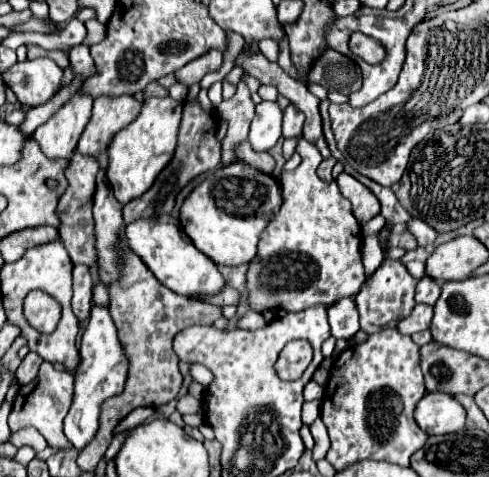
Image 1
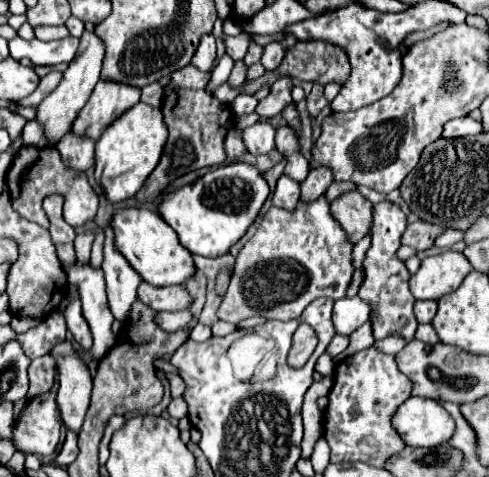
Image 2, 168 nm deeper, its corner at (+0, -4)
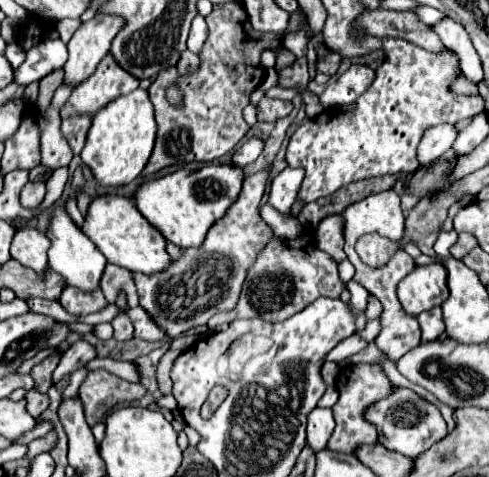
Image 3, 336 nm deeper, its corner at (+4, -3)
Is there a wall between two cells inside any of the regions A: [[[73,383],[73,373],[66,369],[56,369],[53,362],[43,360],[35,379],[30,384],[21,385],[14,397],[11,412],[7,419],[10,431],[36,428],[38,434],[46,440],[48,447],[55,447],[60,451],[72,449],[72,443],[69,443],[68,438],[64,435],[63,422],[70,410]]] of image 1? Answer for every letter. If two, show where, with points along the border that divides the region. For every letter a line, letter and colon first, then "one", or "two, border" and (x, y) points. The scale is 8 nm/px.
A: one

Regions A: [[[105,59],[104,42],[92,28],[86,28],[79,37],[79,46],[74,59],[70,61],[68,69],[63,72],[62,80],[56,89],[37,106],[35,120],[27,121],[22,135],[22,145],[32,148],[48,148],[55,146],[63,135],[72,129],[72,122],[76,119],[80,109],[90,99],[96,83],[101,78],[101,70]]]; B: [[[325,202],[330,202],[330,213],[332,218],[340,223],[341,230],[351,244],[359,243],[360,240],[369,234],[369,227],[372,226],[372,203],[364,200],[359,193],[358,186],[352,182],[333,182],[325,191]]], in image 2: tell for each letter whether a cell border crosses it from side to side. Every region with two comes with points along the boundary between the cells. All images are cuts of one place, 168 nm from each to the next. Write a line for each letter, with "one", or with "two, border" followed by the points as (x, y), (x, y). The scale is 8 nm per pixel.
A: two, border (35, 120), (42, 126), (44, 137), (51, 145)
B: two, border (357, 189), (342, 194), (331, 204)

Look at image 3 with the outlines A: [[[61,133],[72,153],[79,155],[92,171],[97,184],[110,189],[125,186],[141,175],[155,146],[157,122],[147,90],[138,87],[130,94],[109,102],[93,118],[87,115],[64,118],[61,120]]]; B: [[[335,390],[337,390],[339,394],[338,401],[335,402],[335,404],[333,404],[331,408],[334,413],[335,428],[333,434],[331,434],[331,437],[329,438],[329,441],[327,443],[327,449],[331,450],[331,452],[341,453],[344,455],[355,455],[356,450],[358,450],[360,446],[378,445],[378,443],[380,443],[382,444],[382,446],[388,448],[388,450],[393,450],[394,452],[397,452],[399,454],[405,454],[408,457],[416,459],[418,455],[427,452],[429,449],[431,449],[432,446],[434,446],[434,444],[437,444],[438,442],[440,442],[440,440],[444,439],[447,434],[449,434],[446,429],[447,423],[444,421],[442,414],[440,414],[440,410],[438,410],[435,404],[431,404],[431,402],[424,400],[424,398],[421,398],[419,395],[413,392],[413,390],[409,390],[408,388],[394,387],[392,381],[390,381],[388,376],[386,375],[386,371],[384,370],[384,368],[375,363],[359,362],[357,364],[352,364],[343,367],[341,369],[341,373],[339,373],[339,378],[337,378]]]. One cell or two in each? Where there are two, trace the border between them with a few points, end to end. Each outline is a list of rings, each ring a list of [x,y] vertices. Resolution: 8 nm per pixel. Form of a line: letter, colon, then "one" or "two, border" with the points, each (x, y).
A: two, border (91, 118), (85, 143), (79, 155)
B: two, border (395, 387), (390, 393), (376, 401), (366, 413), (366, 417), (377, 430), (379, 442)

